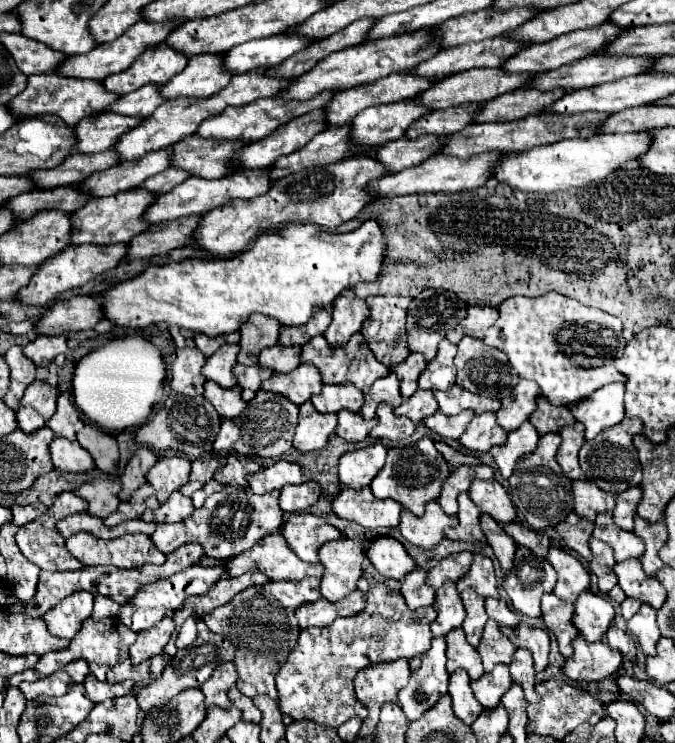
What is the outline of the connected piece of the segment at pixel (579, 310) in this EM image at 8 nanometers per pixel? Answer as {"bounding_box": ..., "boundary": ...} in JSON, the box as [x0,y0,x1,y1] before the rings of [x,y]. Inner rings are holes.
{"bounding_box":[482,291,626,405],"boundary":[[[554,291],[536,299],[510,297],[498,305],[498,313],[498,321],[484,331],[482,341],[504,351],[518,375],[536,381],[552,405],[570,405],[602,385],[624,381],[614,367],[614,359],[626,345],[618,317]]]}

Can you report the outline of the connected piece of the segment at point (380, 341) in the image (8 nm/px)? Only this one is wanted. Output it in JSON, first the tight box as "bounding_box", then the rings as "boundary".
{"bounding_box":[360,297,410,365],"boundary":[[[368,297],[370,317],[360,333],[368,341],[376,359],[384,365],[402,363],[410,351],[406,347],[406,309],[410,297]]]}

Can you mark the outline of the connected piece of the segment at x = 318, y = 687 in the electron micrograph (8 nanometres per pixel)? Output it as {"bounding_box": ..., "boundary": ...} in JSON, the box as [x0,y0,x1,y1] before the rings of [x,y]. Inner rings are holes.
{"bounding_box":[276,585,436,727],"boundary":[[[372,585],[366,593],[366,607],[354,615],[354,617],[340,617],[328,627],[308,627],[302,629],[298,645],[292,649],[288,661],[276,675],[276,687],[280,693],[280,709],[282,713],[292,715],[292,719],[310,719],[316,723],[340,727],[350,717],[368,717],[366,707],[356,699],[352,679],[356,673],[376,661],[394,661],[394,659],[412,659],[416,655],[422,655],[430,649],[432,633],[430,623],[436,619],[434,607],[422,607],[418,611],[410,611],[404,603],[404,597],[400,593],[394,593],[386,589],[384,585]]]}

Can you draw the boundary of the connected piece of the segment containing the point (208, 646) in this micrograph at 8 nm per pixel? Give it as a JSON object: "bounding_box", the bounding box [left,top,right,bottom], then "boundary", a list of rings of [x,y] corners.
{"bounding_box":[136,619,234,717],"boundary":[[[200,619],[198,621],[198,637],[194,639],[194,643],[186,649],[180,649],[174,657],[176,657],[176,661],[172,665],[168,665],[158,679],[154,679],[152,683],[138,689],[138,693],[136,693],[138,699],[136,701],[138,701],[138,707],[140,707],[140,717],[148,717],[148,713],[152,709],[164,707],[176,693],[180,693],[184,689],[190,689],[190,687],[200,687],[212,675],[216,665],[234,659],[234,647],[224,635],[212,633],[208,629],[208,625]]]}

